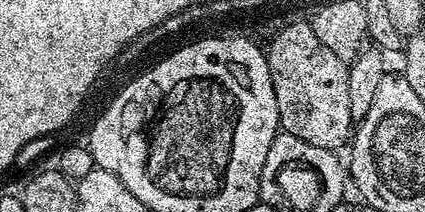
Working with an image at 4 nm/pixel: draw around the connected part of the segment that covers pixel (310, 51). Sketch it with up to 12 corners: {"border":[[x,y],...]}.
{"border":[[305,21],[265,46],[281,132],[347,148],[347,62]]}

